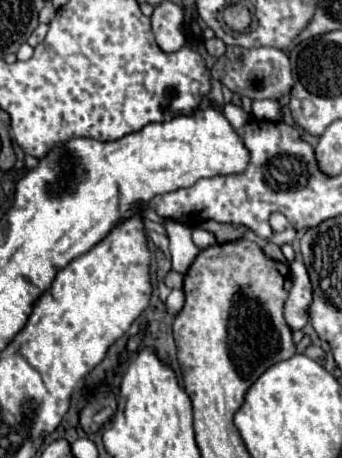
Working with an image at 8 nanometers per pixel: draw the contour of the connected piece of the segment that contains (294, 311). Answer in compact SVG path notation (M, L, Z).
M294 261L290 265L292 271L292 289L286 301L286 323L292 331L302 329L308 323L308 307L310 307L310 299L312 299L312 285L306 273L306 267L302 261Z

